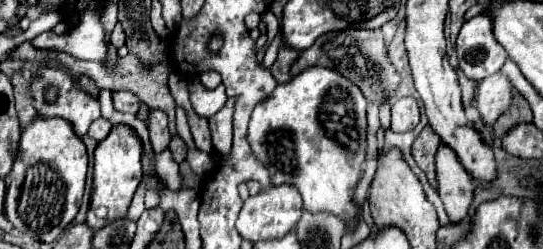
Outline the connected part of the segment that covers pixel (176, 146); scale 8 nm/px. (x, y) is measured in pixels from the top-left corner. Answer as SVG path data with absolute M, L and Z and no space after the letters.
M175 135L175 137L171 139L169 149L171 149L171 153L173 153L173 157L175 157L177 163L181 163L181 161L185 159L185 155L187 155L187 147L185 147L185 143L183 143L183 139L181 139L179 135Z

